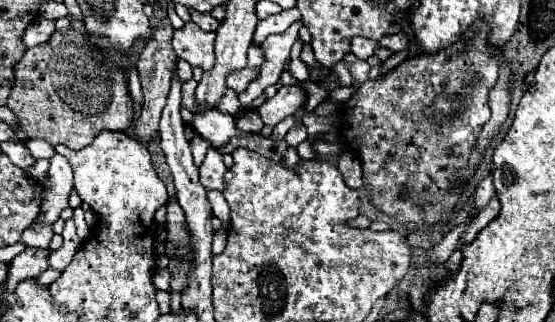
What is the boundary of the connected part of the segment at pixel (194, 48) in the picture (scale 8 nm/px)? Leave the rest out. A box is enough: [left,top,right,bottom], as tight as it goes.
[173,22,215,70]

